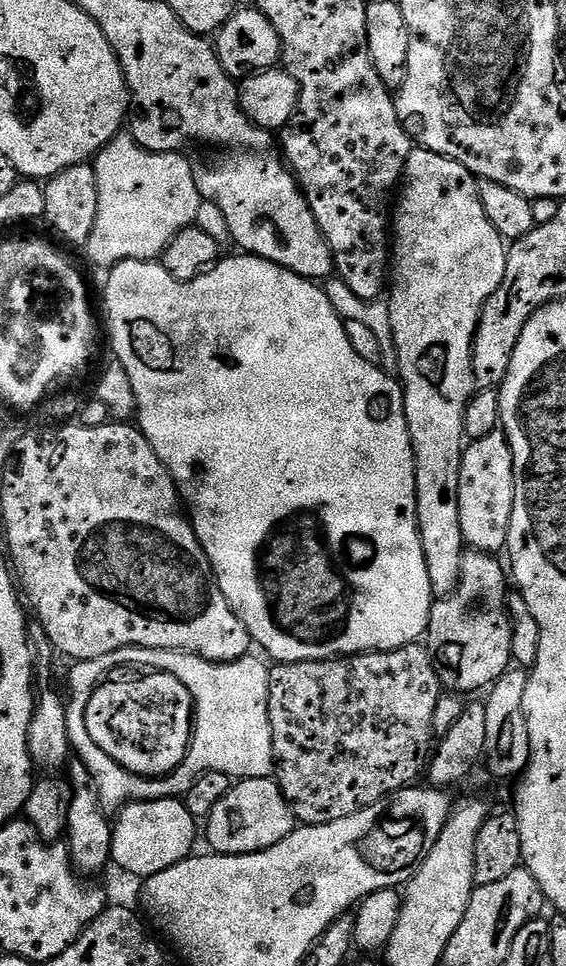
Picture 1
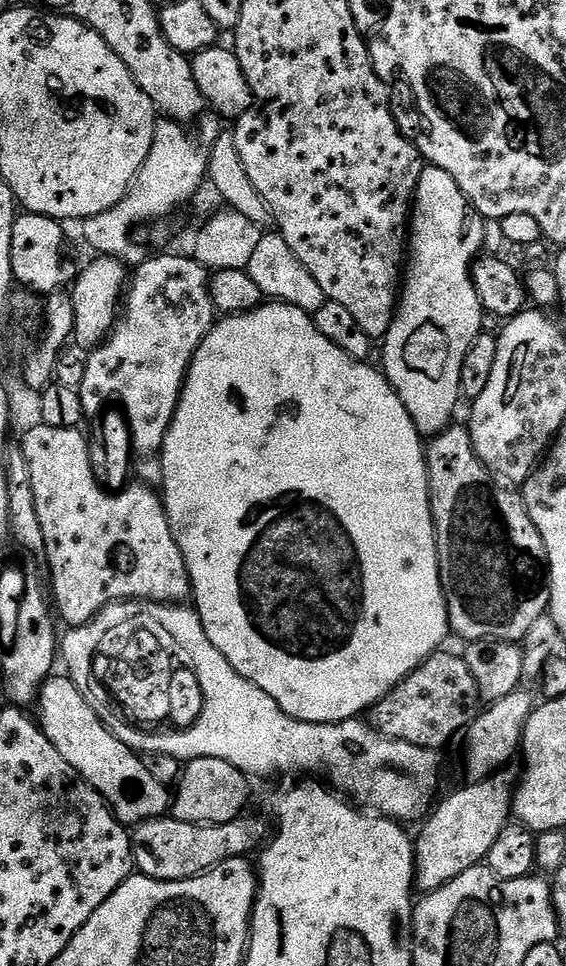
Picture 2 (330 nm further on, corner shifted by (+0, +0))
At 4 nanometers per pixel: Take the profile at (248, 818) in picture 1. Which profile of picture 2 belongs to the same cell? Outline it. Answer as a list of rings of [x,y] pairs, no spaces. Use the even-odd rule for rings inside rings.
[[[198,758],[183,765],[180,779],[174,788],[170,812],[175,819],[191,824],[225,824],[241,819],[248,804],[249,777],[222,758]]]

